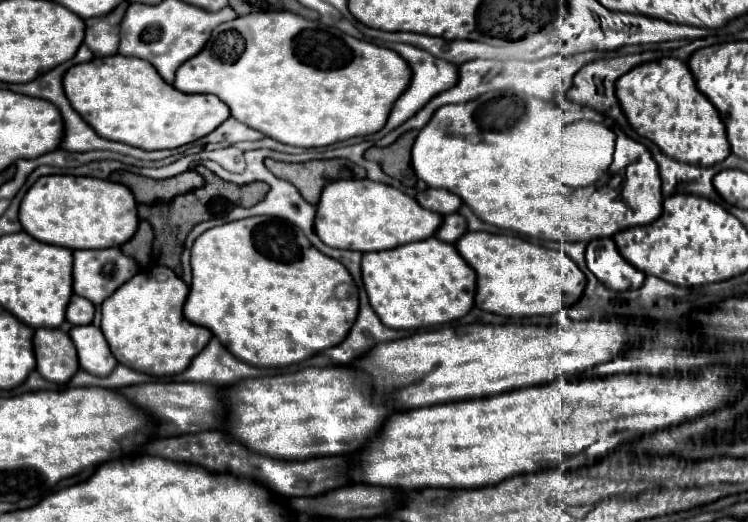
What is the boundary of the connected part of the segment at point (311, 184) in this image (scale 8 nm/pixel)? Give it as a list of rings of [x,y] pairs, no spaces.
[[[265,159],[265,167],[275,177],[289,179],[299,189],[303,199],[311,205],[317,205],[323,187],[335,179],[341,179],[343,171],[345,171],[345,179],[363,177],[363,171],[359,167],[355,167],[349,161],[345,161],[343,165],[343,159],[307,161],[307,163],[281,163],[273,159]]]

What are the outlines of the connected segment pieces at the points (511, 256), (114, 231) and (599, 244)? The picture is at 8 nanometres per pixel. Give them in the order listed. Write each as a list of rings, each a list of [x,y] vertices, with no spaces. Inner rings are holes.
[[[467,231],[455,247],[477,273],[475,307],[501,317],[553,315],[575,305],[587,283],[585,275],[563,251],[539,247],[521,237]]]
[[[47,175],[27,191],[19,207],[19,221],[23,229],[43,243],[61,245],[67,249],[105,249],[121,247],[137,229],[137,205],[133,193],[119,183],[73,177]]]
[[[611,237],[593,239],[587,243],[585,251],[589,271],[609,289],[627,291],[639,289],[645,281],[645,273],[633,269],[617,251],[617,245]]]

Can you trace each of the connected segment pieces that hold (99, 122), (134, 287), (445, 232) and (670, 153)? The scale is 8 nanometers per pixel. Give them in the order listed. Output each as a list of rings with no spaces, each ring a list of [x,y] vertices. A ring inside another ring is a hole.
[[[111,55],[111,57],[95,57],[87,63],[71,67],[63,77],[65,95],[71,101],[73,109],[97,131],[97,135],[121,141],[145,151],[155,149],[175,149],[181,145],[187,145],[195,139],[205,137],[219,125],[219,121],[225,121],[231,117],[229,107],[215,95],[187,95],[177,91],[173,85],[165,83],[157,69],[137,57],[123,57],[123,55]]]
[[[153,265],[121,285],[101,305],[101,331],[111,347],[113,357],[129,369],[167,377],[187,369],[191,359],[209,343],[213,333],[193,325],[183,317],[183,303],[189,287],[169,269]]]
[[[451,213],[447,217],[443,217],[441,227],[437,229],[435,237],[445,241],[445,243],[455,243],[463,233],[467,231],[467,223],[459,213]]]
[[[663,57],[659,61],[643,63],[643,65],[631,69],[627,75],[619,77],[619,83],[615,83],[615,93],[619,97],[619,105],[629,121],[629,125],[641,137],[653,141],[667,157],[681,161],[681,163],[691,163],[691,165],[715,165],[715,163],[721,163],[725,157],[729,157],[731,149],[727,143],[725,125],[723,125],[717,109],[711,105],[711,101],[703,93],[697,91],[687,63],[673,59],[673,57]]]

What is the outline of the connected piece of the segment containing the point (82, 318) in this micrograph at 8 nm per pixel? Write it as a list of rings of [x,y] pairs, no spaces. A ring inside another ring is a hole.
[[[73,295],[71,301],[69,301],[69,307],[67,307],[67,321],[71,325],[89,325],[93,321],[93,305],[91,301],[87,301],[85,297],[79,297],[79,295]]]

